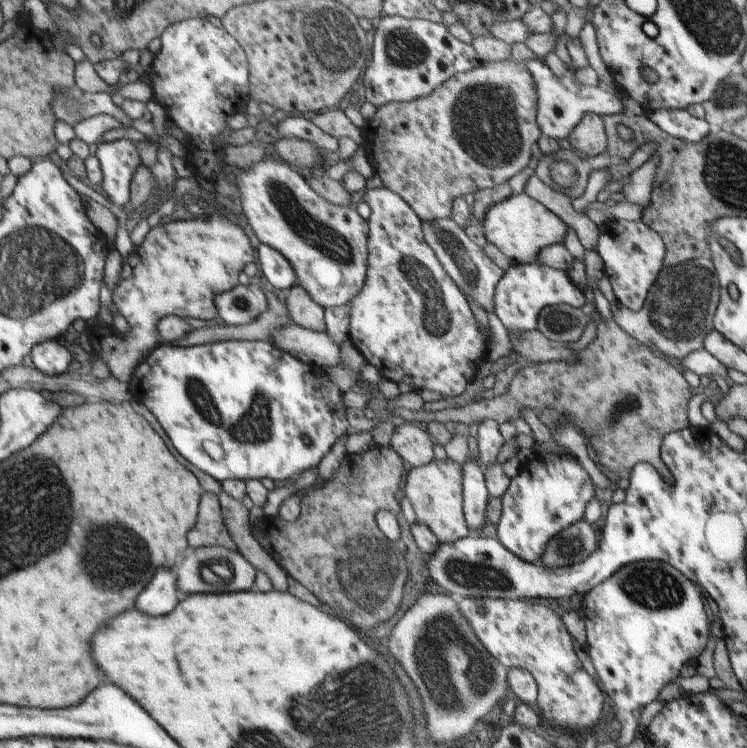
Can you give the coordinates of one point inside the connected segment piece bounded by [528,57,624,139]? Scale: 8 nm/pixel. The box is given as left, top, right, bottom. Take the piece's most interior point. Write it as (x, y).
(563, 101)

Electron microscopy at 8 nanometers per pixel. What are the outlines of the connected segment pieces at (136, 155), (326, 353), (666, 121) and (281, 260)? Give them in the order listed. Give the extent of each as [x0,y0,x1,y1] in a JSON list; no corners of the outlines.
[[95,139,144,206],[272,323,344,368],[648,109,713,143],[259,243,297,290]]

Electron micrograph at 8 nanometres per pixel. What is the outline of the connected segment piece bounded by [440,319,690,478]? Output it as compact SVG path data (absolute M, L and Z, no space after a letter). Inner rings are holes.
M602 319L596 338L575 353L574 362L547 361L520 369L510 380L506 393L441 411L442 421L472 425L492 419L502 424L524 420L520 411L528 407L548 428L566 421L580 430L579 434L584 433L600 463L620 478L630 475L639 463L662 464L663 439L668 432L688 426L686 404L690 390L680 370L656 356L612 319Z

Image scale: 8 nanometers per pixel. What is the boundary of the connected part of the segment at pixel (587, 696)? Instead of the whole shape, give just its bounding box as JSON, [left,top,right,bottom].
[458,598,604,732]

